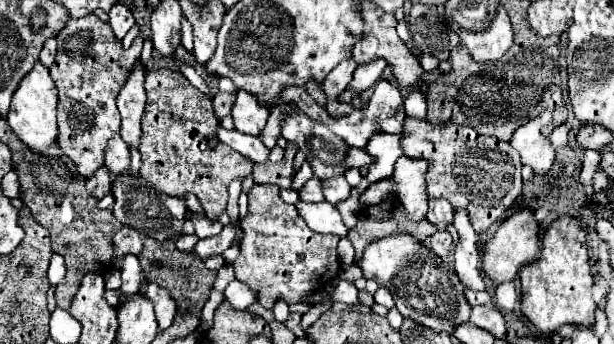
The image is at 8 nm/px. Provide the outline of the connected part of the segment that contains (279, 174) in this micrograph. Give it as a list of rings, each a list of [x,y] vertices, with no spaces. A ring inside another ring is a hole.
[[[288,144],[284,150],[284,160],[282,162],[262,162],[254,164],[252,176],[256,184],[276,184],[280,188],[290,188],[292,184],[292,160],[296,154],[296,146]]]

